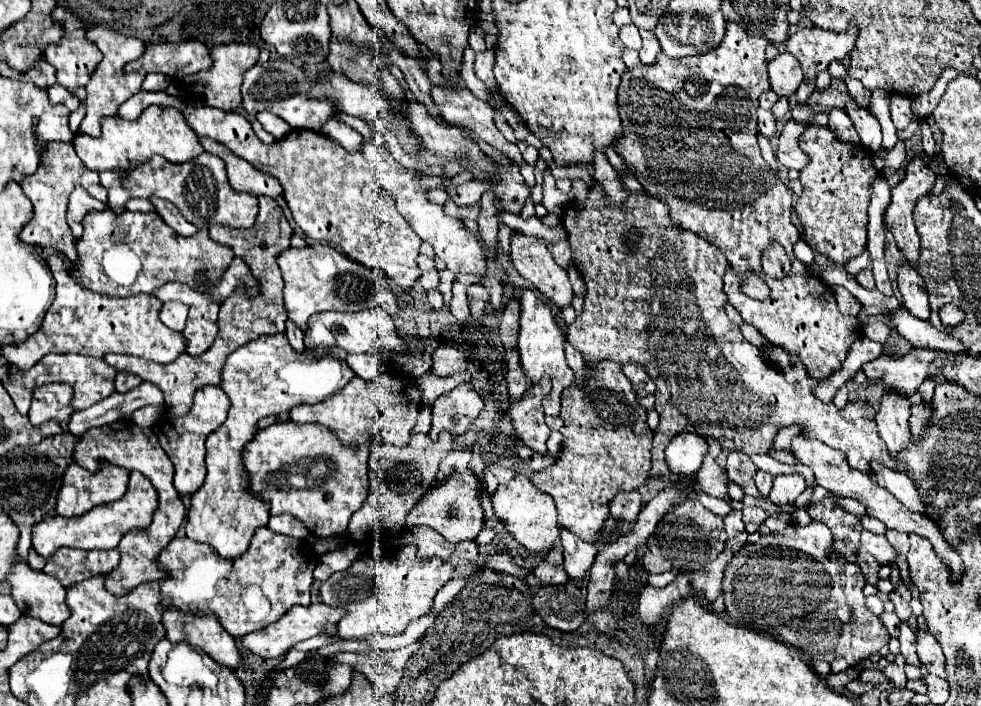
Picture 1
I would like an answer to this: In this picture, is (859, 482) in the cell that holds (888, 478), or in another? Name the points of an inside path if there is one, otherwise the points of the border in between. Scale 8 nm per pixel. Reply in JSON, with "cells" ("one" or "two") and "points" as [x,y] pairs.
{"cells":"two","points":[[871,474],[874,481],[880,487],[890,491],[894,497],[898,498],[902,505],[920,513],[924,517],[931,516]]}

